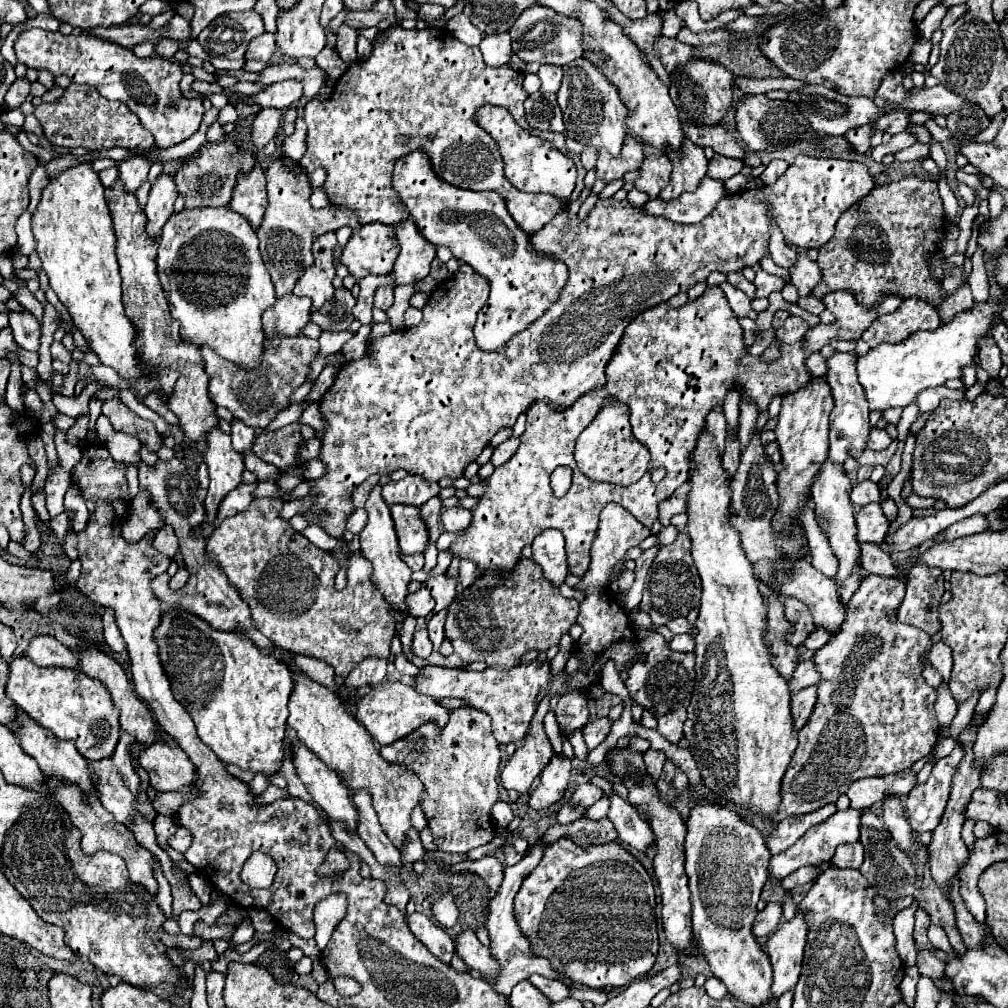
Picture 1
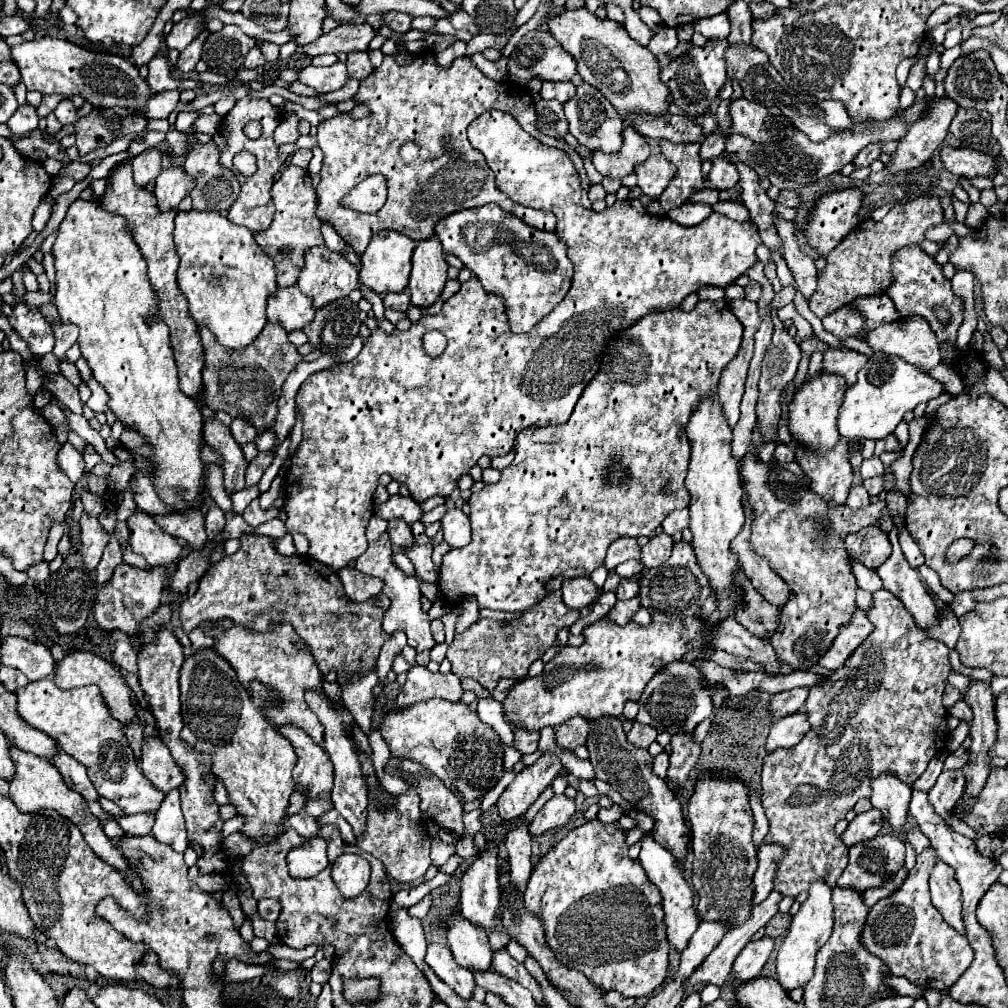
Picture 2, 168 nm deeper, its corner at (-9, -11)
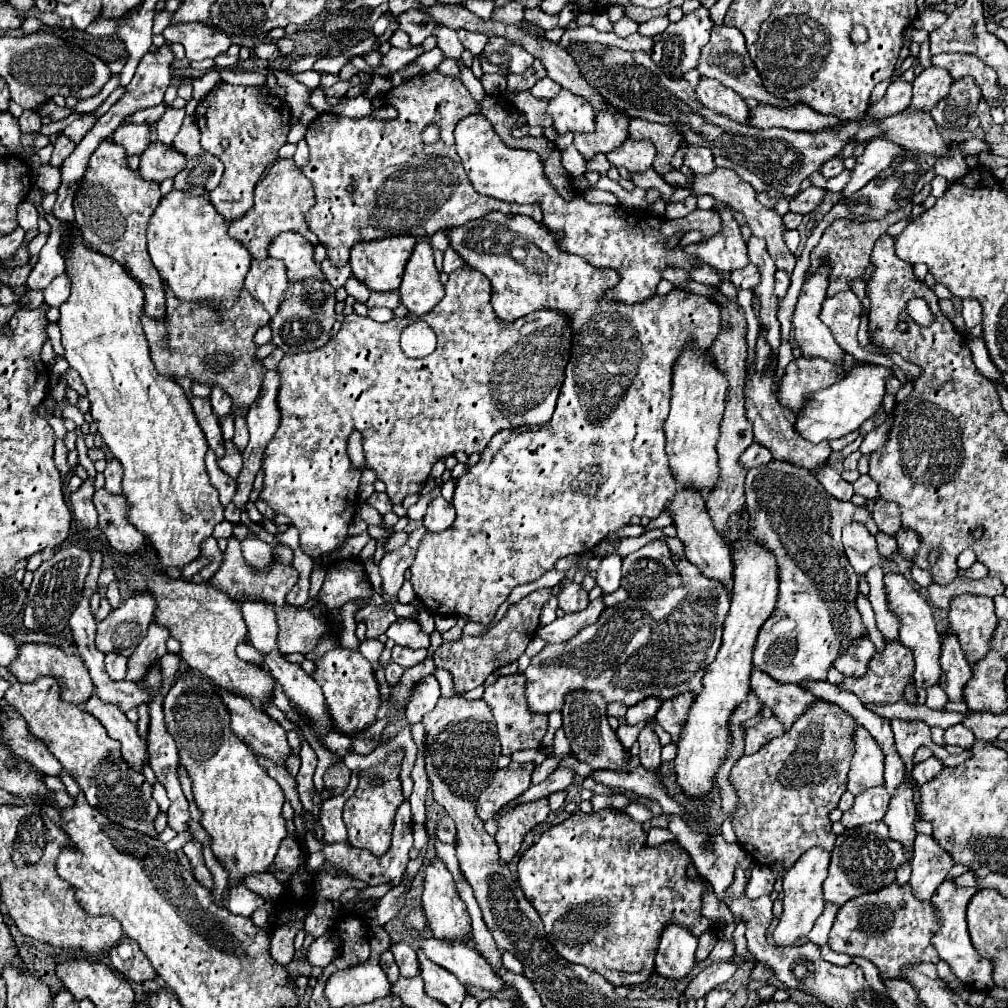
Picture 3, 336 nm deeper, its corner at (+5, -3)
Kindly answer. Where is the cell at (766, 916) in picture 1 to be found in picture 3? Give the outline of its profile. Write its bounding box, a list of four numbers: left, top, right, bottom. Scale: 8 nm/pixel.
[686,961,738,999]

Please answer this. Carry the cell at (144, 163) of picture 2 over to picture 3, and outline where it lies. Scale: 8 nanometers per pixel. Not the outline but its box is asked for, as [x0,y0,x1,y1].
[112,123,150,155]

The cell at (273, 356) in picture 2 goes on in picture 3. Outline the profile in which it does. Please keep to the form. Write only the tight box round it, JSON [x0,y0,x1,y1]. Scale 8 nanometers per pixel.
[142,287,268,409]

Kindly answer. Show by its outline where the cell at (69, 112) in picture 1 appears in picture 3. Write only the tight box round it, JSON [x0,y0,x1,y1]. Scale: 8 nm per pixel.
[50,137,74,167]

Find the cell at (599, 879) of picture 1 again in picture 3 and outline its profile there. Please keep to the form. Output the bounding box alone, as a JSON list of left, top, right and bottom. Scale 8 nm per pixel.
[518,811,710,987]

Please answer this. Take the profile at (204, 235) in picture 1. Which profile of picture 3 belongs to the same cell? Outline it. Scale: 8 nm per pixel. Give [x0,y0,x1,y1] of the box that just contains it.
[148,189,252,313]

